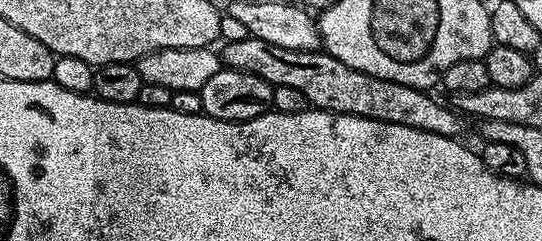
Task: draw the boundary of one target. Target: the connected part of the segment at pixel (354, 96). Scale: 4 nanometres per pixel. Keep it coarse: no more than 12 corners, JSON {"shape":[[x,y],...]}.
{"shape":[[226,43],[225,66],[292,85],[314,109],[461,136],[429,90],[321,50]]}

